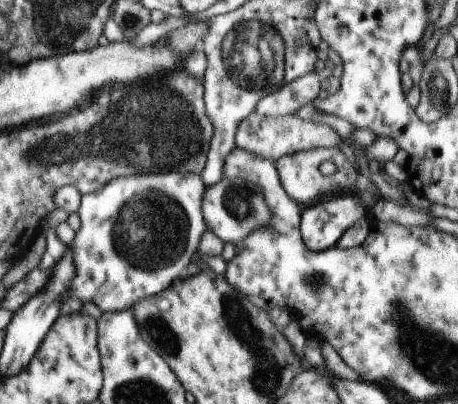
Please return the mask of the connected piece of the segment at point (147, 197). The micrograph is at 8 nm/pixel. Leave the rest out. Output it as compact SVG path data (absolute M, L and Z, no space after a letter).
M171 171L120 177L97 193L83 195L79 211L76 211L80 227L72 245L77 269L77 277L70 289L73 297L83 302L93 301L104 313L133 310L133 305L141 299L159 295L177 279L185 278L187 267L193 263L195 253L200 252L201 239L208 230L204 216L207 191L201 175Z

